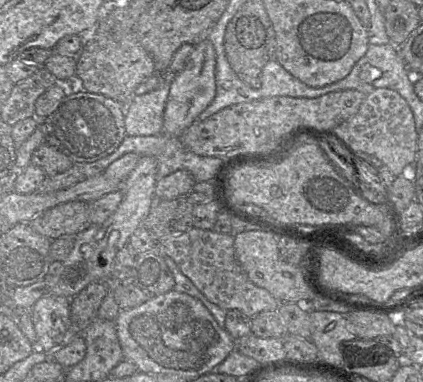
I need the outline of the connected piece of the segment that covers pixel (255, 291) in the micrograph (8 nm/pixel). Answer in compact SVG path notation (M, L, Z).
M196 227L158 240L158 250L170 257L180 271L212 303L224 310L239 310L250 318L262 311L278 310L280 302L266 289L255 285L235 259L234 236Z

